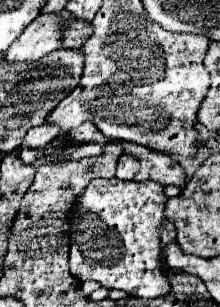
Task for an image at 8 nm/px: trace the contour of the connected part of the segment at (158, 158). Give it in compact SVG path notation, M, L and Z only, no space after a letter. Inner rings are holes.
M120 142L123 147L123 153L132 155L140 165L138 173L134 175L136 181L154 179L154 181L158 181L162 185L178 185L178 187L186 185L182 167L178 163L174 163L168 155L162 155L158 151L152 151L152 149L146 149L146 147L140 147L137 144Z

